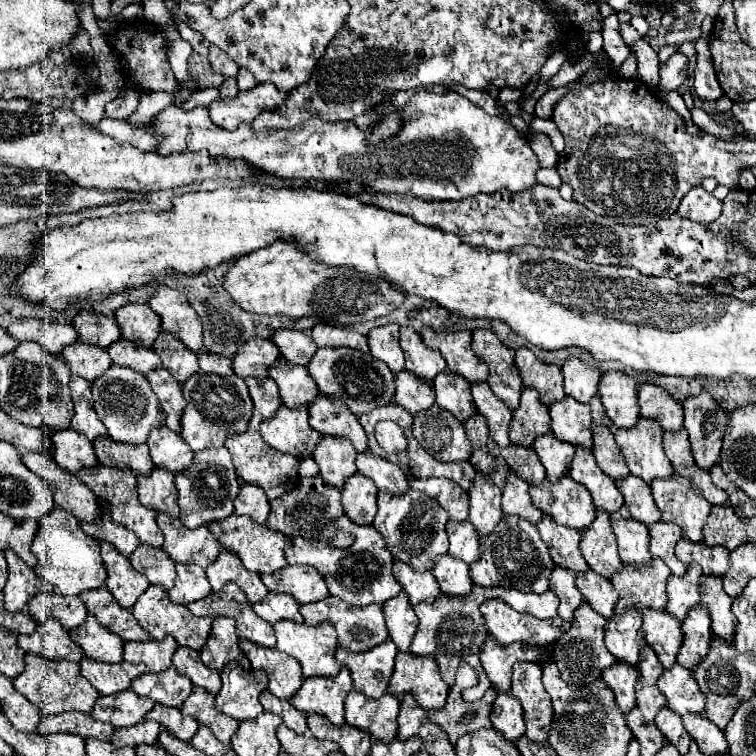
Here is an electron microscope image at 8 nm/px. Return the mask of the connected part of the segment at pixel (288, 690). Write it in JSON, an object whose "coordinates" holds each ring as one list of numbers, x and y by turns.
{"coordinates":[[240,640,252,668,262,668,268,674,268,692,278,698,290,700,302,684,302,668,294,656,282,654,278,648,260,648,258,644,248,644]]}

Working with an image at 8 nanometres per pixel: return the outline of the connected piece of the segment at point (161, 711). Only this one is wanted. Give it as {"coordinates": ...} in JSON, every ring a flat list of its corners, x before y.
{"coordinates":[[154,704,154,708,150,712,146,712,144,720,158,722,166,732,170,732,172,736,186,740,186,742,198,730,198,722,192,716,184,716,180,712,180,708,164,708,164,704]]}

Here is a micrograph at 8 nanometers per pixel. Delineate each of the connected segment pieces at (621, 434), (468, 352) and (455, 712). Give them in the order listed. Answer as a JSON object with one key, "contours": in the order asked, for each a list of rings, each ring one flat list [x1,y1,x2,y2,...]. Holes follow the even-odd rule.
{"contours":[[[640,416,636,428,616,428,614,438,634,476,650,482,674,474,672,464,662,450,662,428,654,420]],[[424,326,420,334,430,348,442,352,450,372,462,374,468,382,488,378,488,366,476,354,472,354,472,332,434,332,430,326]],[[450,688,446,706,436,710,436,712,428,712,428,716,430,716,432,722,436,722,436,724,440,724,444,728,444,732,448,734,452,744,456,744,456,740,462,734,476,732,480,728,490,728,488,718,482,718,482,700,464,702,456,688],[466,712,474,712,474,716,472,716,470,722,462,724,462,718,464,718]]]}

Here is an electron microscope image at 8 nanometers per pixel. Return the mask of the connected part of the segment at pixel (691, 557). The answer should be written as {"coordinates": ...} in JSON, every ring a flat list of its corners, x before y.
{"coordinates":[[682,538,676,544,676,556,684,562,698,562,704,570,704,574,716,574,716,576,724,576,724,572,730,568,730,560,728,560,728,548,720,548,720,546,706,546,704,542,696,542,692,544,688,538]]}

